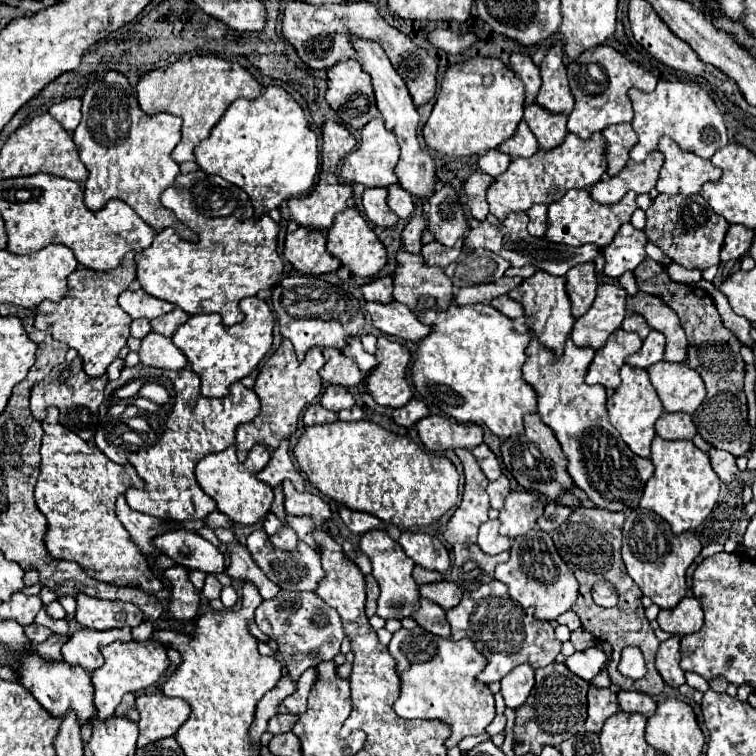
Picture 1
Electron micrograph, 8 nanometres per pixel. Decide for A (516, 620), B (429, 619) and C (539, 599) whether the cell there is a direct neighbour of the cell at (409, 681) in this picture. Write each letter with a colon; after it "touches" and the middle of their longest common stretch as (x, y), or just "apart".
A: touches (479, 652)
B: touches (432, 632)
C: apart

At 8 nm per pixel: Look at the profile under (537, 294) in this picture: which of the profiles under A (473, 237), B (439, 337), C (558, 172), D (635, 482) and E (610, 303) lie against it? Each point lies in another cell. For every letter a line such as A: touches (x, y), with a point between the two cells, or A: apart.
A: touches (549, 273)
B: touches (526, 326)
C: apart
D: touches (548, 348)
E: touches (572, 327)

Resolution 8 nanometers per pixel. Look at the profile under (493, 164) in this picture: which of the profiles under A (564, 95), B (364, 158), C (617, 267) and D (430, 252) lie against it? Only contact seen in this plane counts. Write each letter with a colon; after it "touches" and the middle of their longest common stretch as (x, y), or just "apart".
A: apart
B: apart
C: apart
D: apart

